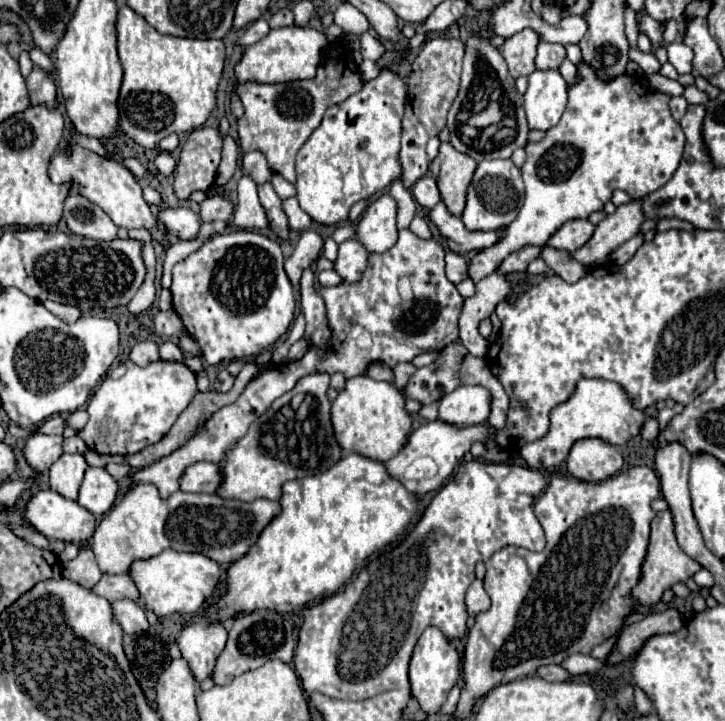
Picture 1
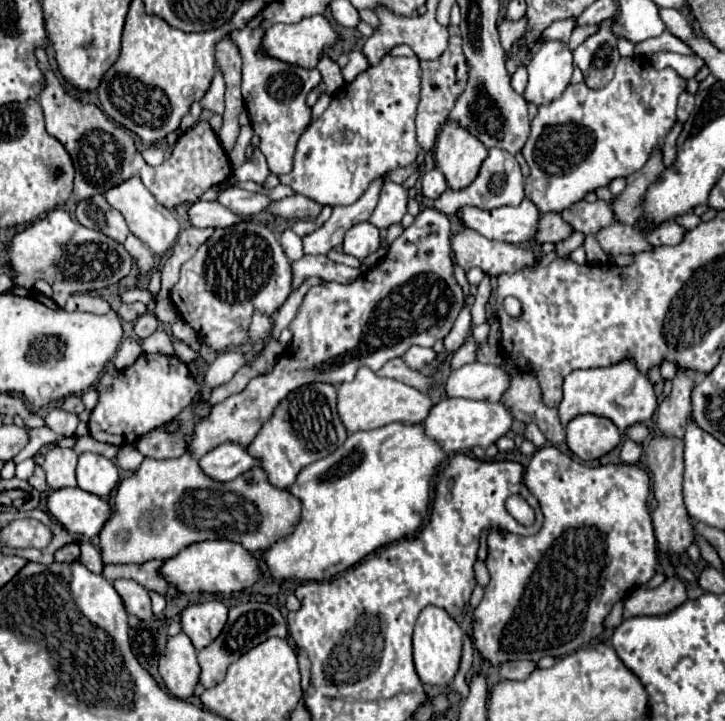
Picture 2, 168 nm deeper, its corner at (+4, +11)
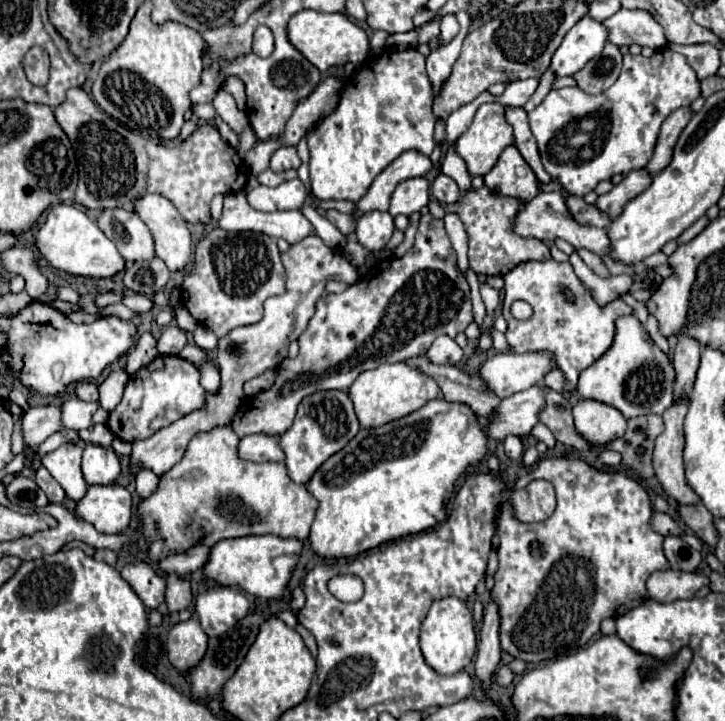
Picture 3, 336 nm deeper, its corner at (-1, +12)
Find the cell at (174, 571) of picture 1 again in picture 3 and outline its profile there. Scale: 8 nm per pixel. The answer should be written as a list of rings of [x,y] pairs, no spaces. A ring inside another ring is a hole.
[[[245,536],[219,540],[211,546],[209,558],[203,566],[203,574],[209,580],[219,582],[221,586],[241,588],[247,594],[261,598],[281,598],[283,588],[299,560],[303,542],[283,540],[279,536]]]

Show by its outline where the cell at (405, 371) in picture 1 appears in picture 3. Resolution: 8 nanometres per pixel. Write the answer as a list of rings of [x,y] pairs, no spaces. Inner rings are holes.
[[[439,336],[427,350],[425,358],[433,364],[457,364],[463,358],[463,350],[449,336]]]

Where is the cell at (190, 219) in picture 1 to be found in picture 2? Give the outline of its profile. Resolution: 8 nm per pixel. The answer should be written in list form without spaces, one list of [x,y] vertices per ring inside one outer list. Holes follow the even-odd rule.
[[[198,201],[194,205],[190,205],[188,209],[188,215],[190,215],[190,223],[194,227],[200,227],[200,229],[206,229],[206,227],[212,227],[212,229],[218,229],[218,227],[230,227],[230,225],[236,225],[240,221],[250,221],[248,217],[242,217],[238,213],[232,213],[230,209],[226,209],[224,205],[220,203],[208,203],[208,201]]]

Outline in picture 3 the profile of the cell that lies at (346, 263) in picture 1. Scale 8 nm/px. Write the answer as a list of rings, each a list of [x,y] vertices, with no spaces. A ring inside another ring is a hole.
[[[369,212],[369,214],[361,216],[355,226],[359,244],[369,252],[383,250],[391,238],[393,230],[395,230],[395,226],[393,226],[393,218],[389,216],[389,212]]]

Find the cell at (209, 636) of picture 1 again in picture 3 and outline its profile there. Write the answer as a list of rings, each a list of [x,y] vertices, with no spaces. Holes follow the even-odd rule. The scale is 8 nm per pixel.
[[[217,586],[205,594],[197,596],[195,612],[201,622],[203,632],[213,638],[225,634],[237,620],[241,620],[249,610],[249,600],[241,590]]]

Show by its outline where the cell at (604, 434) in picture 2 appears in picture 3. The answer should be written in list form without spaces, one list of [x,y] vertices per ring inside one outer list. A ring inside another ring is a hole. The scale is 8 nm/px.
[[[579,400],[577,406],[573,406],[573,418],[577,432],[591,446],[605,446],[627,430],[627,420],[621,412],[597,400]]]

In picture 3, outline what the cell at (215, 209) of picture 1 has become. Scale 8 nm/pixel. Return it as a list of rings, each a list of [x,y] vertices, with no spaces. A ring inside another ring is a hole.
[[[299,178],[287,180],[275,188],[257,186],[247,192],[247,202],[259,212],[275,210],[299,210],[307,200],[307,188]]]

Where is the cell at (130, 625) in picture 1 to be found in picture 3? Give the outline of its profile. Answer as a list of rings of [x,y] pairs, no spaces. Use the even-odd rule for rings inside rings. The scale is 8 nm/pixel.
[[[149,562],[127,564],[121,570],[121,576],[135,590],[135,594],[147,608],[157,608],[165,600],[163,574],[157,572],[157,568],[151,566]]]

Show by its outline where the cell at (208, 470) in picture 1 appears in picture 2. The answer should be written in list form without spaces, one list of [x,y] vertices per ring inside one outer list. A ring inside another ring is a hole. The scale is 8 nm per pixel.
[[[224,443],[200,459],[200,467],[216,481],[234,481],[238,475],[258,465],[260,461],[248,453],[246,445]]]

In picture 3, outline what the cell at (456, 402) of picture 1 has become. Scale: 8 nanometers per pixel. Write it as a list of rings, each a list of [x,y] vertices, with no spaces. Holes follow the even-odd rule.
[[[505,352],[485,360],[479,368],[479,378],[495,396],[507,398],[515,392],[529,390],[533,384],[541,384],[545,372],[551,368],[553,362],[549,352]]]

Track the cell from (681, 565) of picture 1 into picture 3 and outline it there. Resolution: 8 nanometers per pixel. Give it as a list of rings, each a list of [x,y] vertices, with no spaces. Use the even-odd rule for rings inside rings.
[[[679,402],[671,406],[663,414],[665,430],[655,442],[653,450],[653,470],[661,484],[661,488],[667,492],[669,498],[673,498],[681,506],[695,506],[699,504],[699,496],[687,486],[685,474],[683,474],[683,422],[687,414],[687,402]]]

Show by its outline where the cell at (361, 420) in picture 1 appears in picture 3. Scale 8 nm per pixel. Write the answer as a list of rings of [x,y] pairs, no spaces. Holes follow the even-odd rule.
[[[381,364],[381,368],[365,370],[357,376],[353,386],[349,388],[349,398],[355,406],[357,420],[361,428],[377,428],[391,420],[399,420],[409,412],[415,412],[423,404],[439,398],[439,386],[433,378],[421,374],[419,370],[409,368],[407,364]]]

